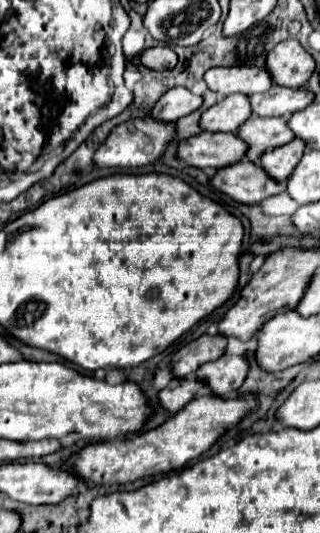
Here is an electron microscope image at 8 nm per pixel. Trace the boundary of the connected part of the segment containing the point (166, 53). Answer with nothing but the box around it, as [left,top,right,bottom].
[141,45,177,71]

